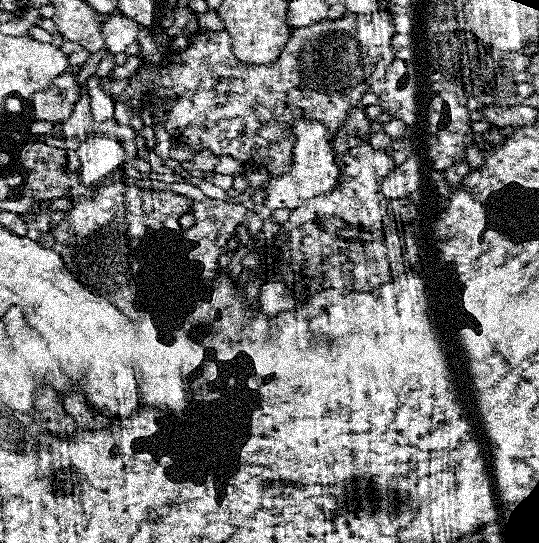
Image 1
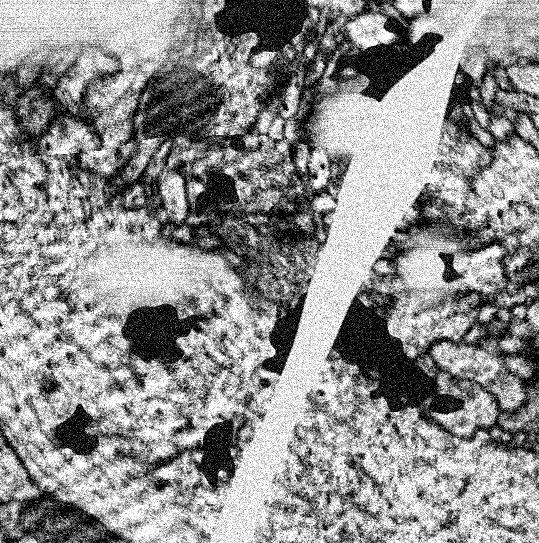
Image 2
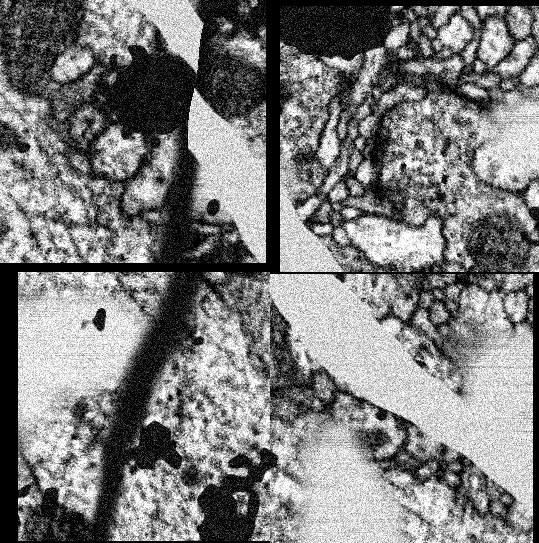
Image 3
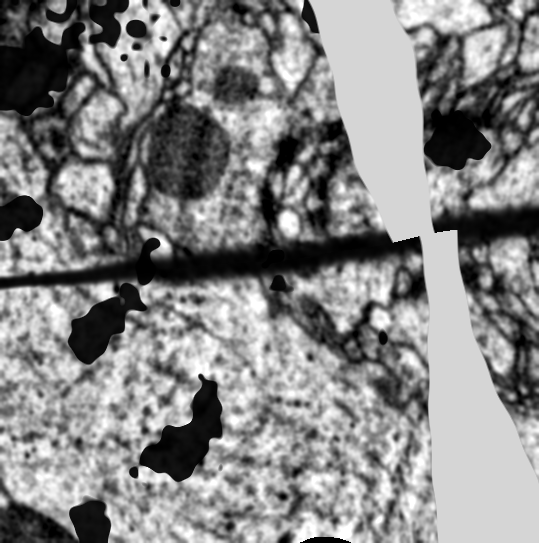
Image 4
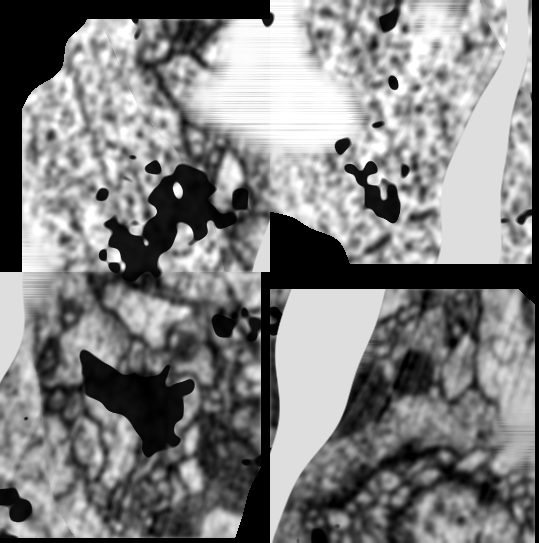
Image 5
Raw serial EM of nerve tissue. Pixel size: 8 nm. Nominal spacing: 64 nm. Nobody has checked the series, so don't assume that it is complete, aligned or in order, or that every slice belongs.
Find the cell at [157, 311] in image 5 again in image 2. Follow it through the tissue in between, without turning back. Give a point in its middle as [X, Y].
[476, 272]

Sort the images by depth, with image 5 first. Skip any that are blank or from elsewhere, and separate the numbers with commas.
5, 4, 2, 3, 1

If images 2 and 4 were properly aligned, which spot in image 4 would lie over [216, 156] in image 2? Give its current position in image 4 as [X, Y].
[192, 216]

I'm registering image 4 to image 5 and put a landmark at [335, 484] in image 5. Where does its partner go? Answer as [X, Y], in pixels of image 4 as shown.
[252, 230]

